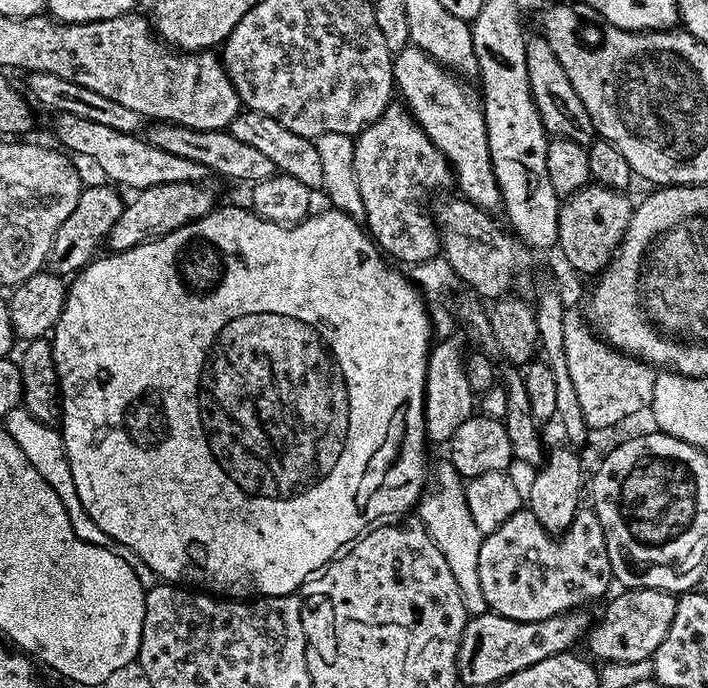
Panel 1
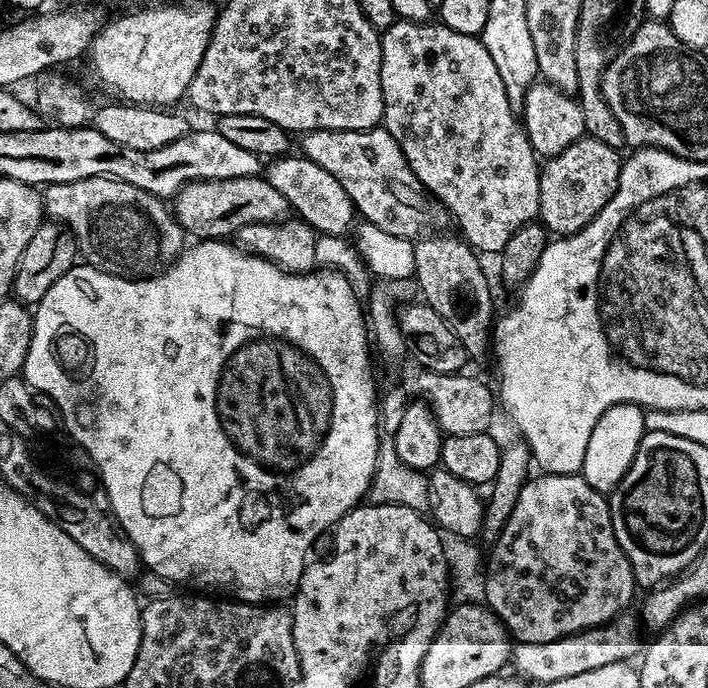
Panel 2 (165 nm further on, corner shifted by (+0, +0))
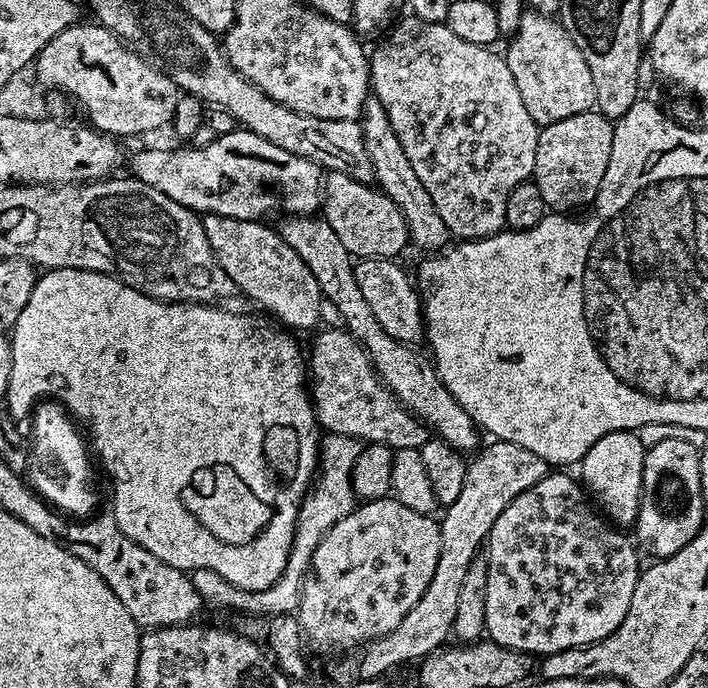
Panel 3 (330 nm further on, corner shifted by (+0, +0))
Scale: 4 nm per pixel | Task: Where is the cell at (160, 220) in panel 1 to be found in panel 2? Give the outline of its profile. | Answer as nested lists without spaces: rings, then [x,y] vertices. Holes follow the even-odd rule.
[[[263,175],[221,180],[195,180],[182,186],[171,201],[172,214],[189,237],[197,241],[235,237],[242,226],[278,224],[289,219],[286,198]]]

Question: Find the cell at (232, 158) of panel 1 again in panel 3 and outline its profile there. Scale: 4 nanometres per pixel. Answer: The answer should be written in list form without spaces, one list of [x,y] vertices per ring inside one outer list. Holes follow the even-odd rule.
[[[328,172],[322,180],[322,216],[334,226],[334,234],[338,234],[342,246],[346,246],[353,258],[371,258],[383,256],[385,258],[399,257],[399,252],[404,247],[409,247],[408,226],[402,210],[389,196],[381,192],[379,187],[372,184],[364,184],[353,176],[347,176],[341,172]]]

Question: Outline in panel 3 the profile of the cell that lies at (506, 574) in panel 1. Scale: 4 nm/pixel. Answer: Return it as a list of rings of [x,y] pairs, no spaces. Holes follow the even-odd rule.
[[[553,471],[546,478],[542,478],[542,482],[538,482],[538,486],[530,486],[530,490],[526,490],[526,494],[518,494],[518,498],[514,498],[514,502],[510,502],[510,506],[506,506],[506,510],[502,510],[502,514],[498,514],[498,522],[494,522],[486,541],[488,577],[486,578],[484,630],[487,639],[494,644],[501,644],[519,652],[527,652],[536,658],[543,658],[562,650],[584,648],[588,644],[596,644],[607,638],[614,630],[618,630],[622,618],[626,618],[626,610],[630,610],[630,598],[634,598],[634,586],[642,571],[642,563],[640,564],[639,558],[636,557],[637,545],[631,539],[628,541],[620,533],[623,531],[619,527],[613,526],[599,511],[596,513],[588,505],[588,502],[590,503],[589,493],[582,487],[579,479],[571,480],[570,477],[563,476],[560,472],[563,471]]]

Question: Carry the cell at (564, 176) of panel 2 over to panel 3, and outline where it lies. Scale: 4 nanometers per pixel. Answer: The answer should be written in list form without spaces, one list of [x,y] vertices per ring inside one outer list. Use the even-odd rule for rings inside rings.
[[[599,110],[574,114],[574,118],[564,118],[562,122],[545,124],[540,128],[532,175],[538,190],[542,190],[542,198],[548,203],[548,207],[553,213],[572,214],[575,213],[575,208],[584,210],[591,205],[602,186],[606,166],[610,166],[610,150],[613,146],[613,121],[603,116]]]

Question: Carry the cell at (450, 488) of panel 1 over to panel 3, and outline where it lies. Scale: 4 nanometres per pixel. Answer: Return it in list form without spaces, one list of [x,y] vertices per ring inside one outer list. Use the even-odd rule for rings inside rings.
[[[329,435],[322,444],[322,471],[318,476],[318,484],[320,480],[320,500],[313,494],[308,494],[300,501],[300,514],[296,518],[296,537],[292,540],[292,549],[290,550],[290,558],[286,562],[286,570],[278,578],[278,582],[274,582],[274,586],[270,586],[261,592],[244,592],[241,588],[236,588],[230,582],[226,582],[226,578],[222,578],[217,572],[211,572],[203,568],[197,572],[191,573],[190,579],[194,590],[198,590],[201,601],[212,604],[218,604],[222,608],[238,608],[242,612],[268,612],[269,617],[282,616],[292,614],[300,607],[300,592],[304,589],[305,579],[312,567],[312,559],[314,558],[314,550],[318,546],[318,542],[322,542],[325,532],[329,532],[339,520],[346,514],[350,514],[353,508],[357,507],[358,497],[356,491],[352,489],[352,471],[354,464],[360,454],[362,444],[361,441],[350,438],[349,436],[333,436]]]

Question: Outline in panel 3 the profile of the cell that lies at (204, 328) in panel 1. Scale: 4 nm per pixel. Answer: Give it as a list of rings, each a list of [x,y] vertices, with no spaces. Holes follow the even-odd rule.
[[[54,268],[45,271],[37,279],[34,290],[30,294],[30,302],[26,302],[26,310],[22,310],[22,314],[18,314],[18,322],[12,327],[10,333],[12,365],[10,366],[10,386],[8,387],[6,408],[13,414],[28,414],[28,400],[32,400],[32,396],[36,396],[36,392],[60,392],[60,396],[64,396],[64,400],[68,400],[68,404],[72,404],[72,408],[76,408],[76,412],[80,412],[80,416],[86,417],[92,423],[92,428],[98,437],[96,444],[100,447],[100,452],[104,452],[104,460],[108,460],[112,472],[116,472],[116,484],[120,484],[120,501],[118,501],[120,503],[120,517],[116,521],[120,529],[135,544],[140,544],[146,550],[150,550],[150,554],[154,554],[154,558],[162,558],[162,562],[181,569],[185,573],[191,574],[205,568],[211,572],[217,572],[222,578],[226,578],[226,582],[230,582],[236,588],[241,588],[244,592],[261,592],[274,586],[274,582],[278,582],[278,578],[286,570],[286,562],[290,558],[290,550],[292,549],[292,540],[296,537],[296,518],[300,514],[300,501],[309,491],[308,483],[311,480],[313,483],[318,472],[318,461],[322,456],[322,432],[316,422],[316,409],[312,406],[310,388],[306,383],[306,356],[302,348],[300,352],[299,346],[296,345],[296,340],[292,337],[295,335],[284,330],[275,332],[274,329],[267,328],[264,324],[255,324],[248,316],[239,316],[238,313],[227,312],[224,308],[227,307],[210,304],[174,304],[153,300],[146,294],[126,286],[115,276],[107,276],[101,272],[78,270],[77,268]]]

